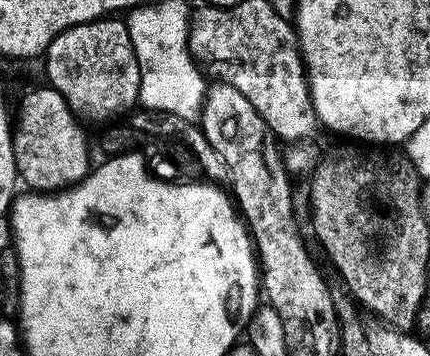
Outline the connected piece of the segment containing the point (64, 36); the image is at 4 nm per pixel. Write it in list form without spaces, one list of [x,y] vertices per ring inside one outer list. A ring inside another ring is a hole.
[[[100,17],[94,19],[92,23],[78,23],[75,27],[58,32],[45,52],[46,82],[54,91],[61,93],[61,97],[65,97],[76,120],[84,124],[114,124],[111,123],[114,119],[121,118],[126,111],[133,110],[139,103],[139,86],[141,85],[139,62],[131,44],[131,35],[127,32],[126,22],[122,18],[119,18],[120,20],[115,18],[119,17]]]

